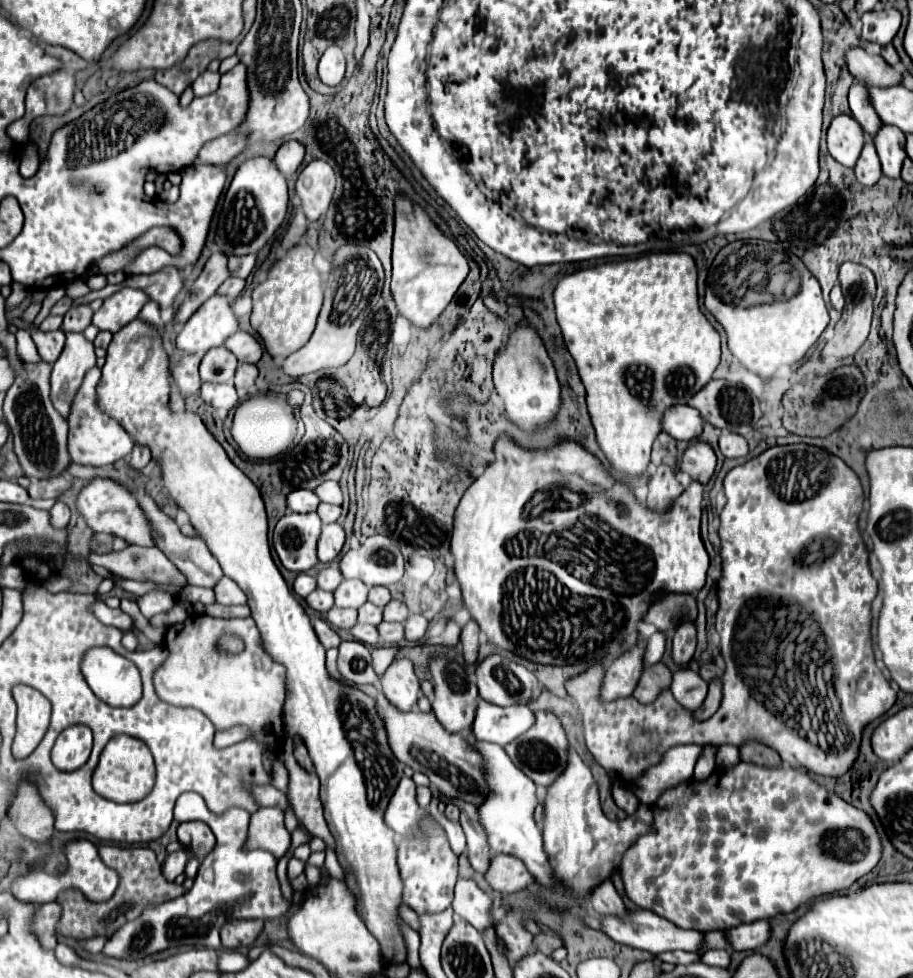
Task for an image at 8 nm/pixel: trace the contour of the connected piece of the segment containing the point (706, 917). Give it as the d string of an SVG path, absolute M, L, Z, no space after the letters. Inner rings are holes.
M739 760L735 766L719 770L719 774L713 772L705 780L689 778L689 780L681 782L679 786L665 790L653 804L653 810L657 814L653 814L653 822L651 822L649 830L645 834L641 834L635 840L635 844L631 844L629 850L625 850L625 854L621 858L621 880L625 886L627 898L635 906L639 906L643 910L653 910L657 916L667 918L669 922L677 924L679 928L697 928L699 932L727 930L727 928L739 926L743 922L755 922L755 920L773 918L777 914L793 912L795 908L799 908L801 904L805 904L811 898L849 888L855 880L859 880L861 876L871 872L881 858L881 844L879 844L879 836L877 836L877 830L875 830L871 818L863 810L847 804L837 794L827 792L805 770L789 766L789 764L765 768L765 766L759 766L753 762Z

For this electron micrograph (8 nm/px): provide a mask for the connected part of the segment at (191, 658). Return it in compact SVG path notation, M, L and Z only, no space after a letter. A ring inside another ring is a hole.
M191 616L183 624L175 624L167 630L165 646L169 648L169 658L163 662L163 666L155 672L155 690L157 696L173 706L189 706L201 710L217 730L225 730L229 726L245 724L255 734L253 738L259 742L265 742L273 750L279 750L283 742L283 720L281 720L281 708L285 698L285 668L277 662L273 662L267 652L261 648L261 638L255 622L251 618L213 618L213 616ZM223 632L233 632L243 638L245 650L237 656L233 654L217 654L215 652L215 640Z

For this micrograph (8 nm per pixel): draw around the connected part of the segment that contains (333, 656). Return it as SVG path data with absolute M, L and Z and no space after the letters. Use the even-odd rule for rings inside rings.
M332 648L326 651L326 668L329 670L329 674L331 676L335 676L335 678L339 678L339 680L343 680L341 676L339 676L339 672L337 672L337 657L338 657L338 649Z

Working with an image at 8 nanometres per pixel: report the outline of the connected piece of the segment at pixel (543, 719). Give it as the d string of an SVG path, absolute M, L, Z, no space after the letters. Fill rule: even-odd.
M539 710L539 712L535 712L535 716L537 716L535 726L529 732L525 732L523 736L519 736L517 740L513 740L511 744L507 744L505 752L509 754L513 764L517 768L521 768L521 772L525 772L535 784L549 786L565 770L565 764L569 760L569 742L567 742L563 726L555 714Z

